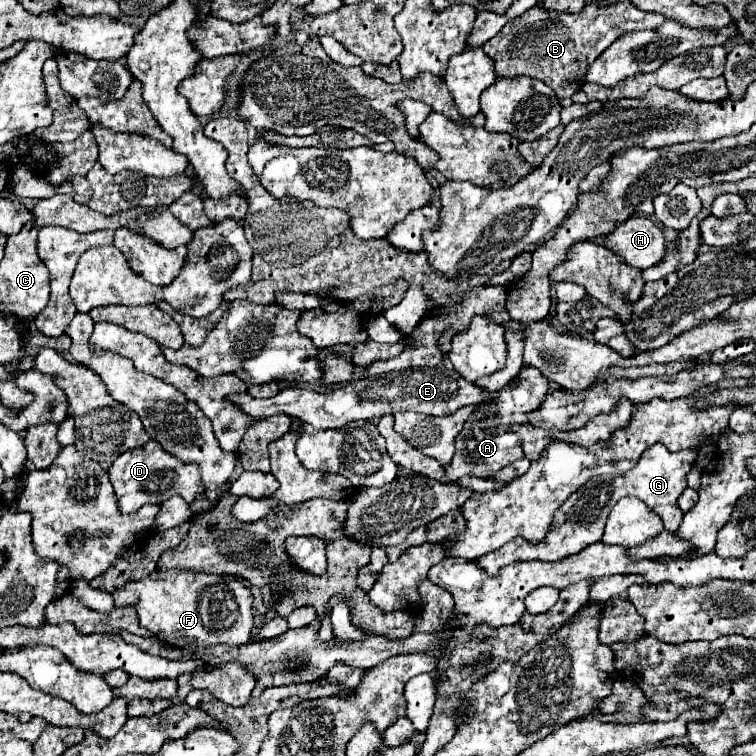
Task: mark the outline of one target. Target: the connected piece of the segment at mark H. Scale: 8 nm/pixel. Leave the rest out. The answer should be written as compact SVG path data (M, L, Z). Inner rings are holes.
M633 216L625 224L619 224L605 236L603 244L639 270L659 264L667 248L663 230L645 216Z

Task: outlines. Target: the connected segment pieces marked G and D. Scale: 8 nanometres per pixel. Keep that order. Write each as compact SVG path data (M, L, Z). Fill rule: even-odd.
M655 444L649 450L643 452L639 466L635 466L633 470L629 470L627 474L621 476L597 476L593 480L589 480L583 488L579 488L575 494L571 494L565 504L557 510L555 514L555 522L547 534L547 538L543 542L539 542L537 546L529 544L523 538L515 538L509 544L501 546L499 550L493 550L489 554L485 554L481 560L477 560L477 564L489 574L495 576L503 566L507 564L517 564L517 562L527 562L532 560L541 561L557 561L565 556L577 554L583 548L587 548L589 544L601 542L603 536L603 528L607 522L607 516L611 512L611 508L623 498L623 496L637 496L639 500L643 500L655 514L659 514L659 518L663 520L665 530L675 532L681 524L683 512L677 506L677 498L679 494L687 488L687 472L693 468L697 460L697 450L685 450L685 452L667 452L665 446Z
M149 440L147 444L133 448L129 452L123 452L111 464L109 478L119 498L119 506L123 514L137 512L145 504L163 504L173 494L183 496L185 502L189 504L203 492L197 464L185 464L183 460L177 460L177 456L169 456L169 452L165 452L161 444L157 444L155 440Z

